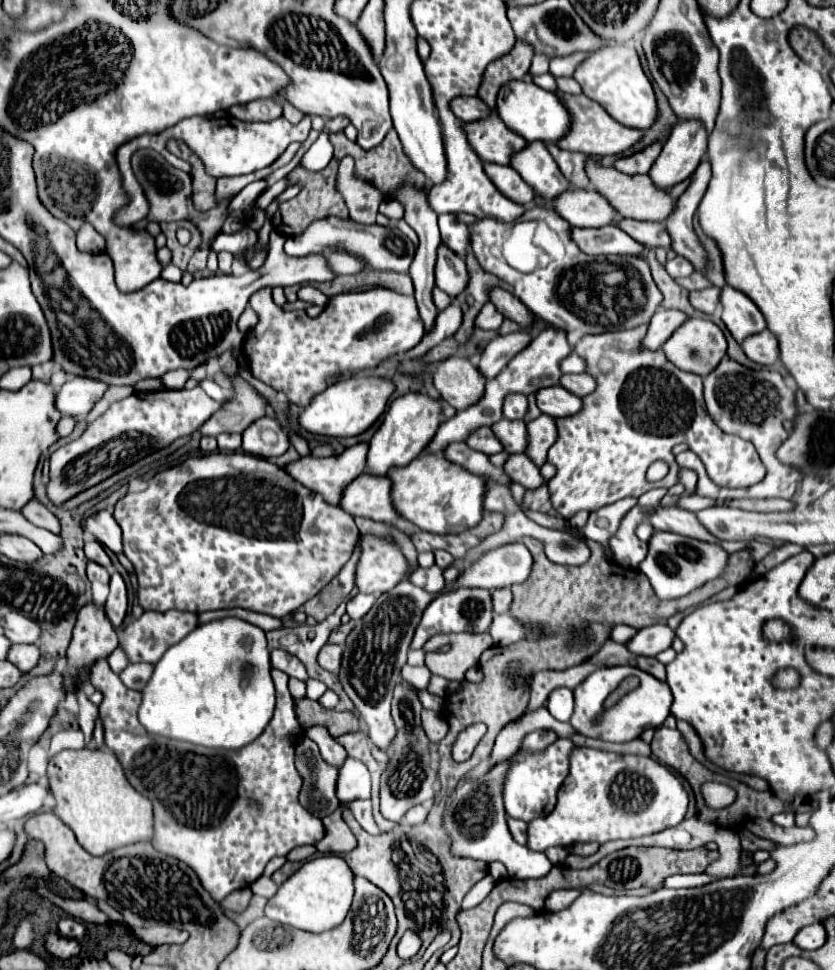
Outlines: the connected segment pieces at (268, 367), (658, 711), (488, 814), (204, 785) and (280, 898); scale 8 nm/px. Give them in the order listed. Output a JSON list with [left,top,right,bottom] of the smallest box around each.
[[242,286,424,406],[570,666,672,742],[444,762,552,878],[90,660,324,902],[266,856,354,934]]

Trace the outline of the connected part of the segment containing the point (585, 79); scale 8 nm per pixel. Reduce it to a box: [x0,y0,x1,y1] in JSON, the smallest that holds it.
[574,46,658,130]

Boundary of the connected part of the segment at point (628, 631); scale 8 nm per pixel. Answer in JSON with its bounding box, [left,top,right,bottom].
[610,624,638,644]

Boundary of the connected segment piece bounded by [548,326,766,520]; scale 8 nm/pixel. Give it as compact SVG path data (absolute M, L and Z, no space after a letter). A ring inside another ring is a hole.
M636 326L632 330L584 336L576 344L576 352L588 362L586 372L596 378L598 388L596 388L596 392L584 396L584 400L582 400L584 408L580 414L556 420L558 440L548 450L548 462L556 466L556 476L552 480L548 480L548 490L550 490L556 512L566 520L570 520L580 510L594 512L594 510L600 510L602 506L614 504L622 498L628 498L628 496L640 498L644 492L648 492L652 488L658 488L658 486L672 488L674 484L678 484L680 466L674 460L672 448L680 442L686 442L690 446L690 450L694 450L702 458L702 464L706 466L710 480L718 486L748 488L748 486L760 482L766 474L766 468L760 462L756 448L738 436L724 434L714 424L714 420L708 416L708 410L704 404L704 394L702 394L702 378L696 374L678 370L672 362L666 360L666 356L660 350L656 350L656 352L640 350L640 338L644 338L644 334L646 334L646 326ZM656 460L668 462L670 472L660 482L648 482L646 470Z

